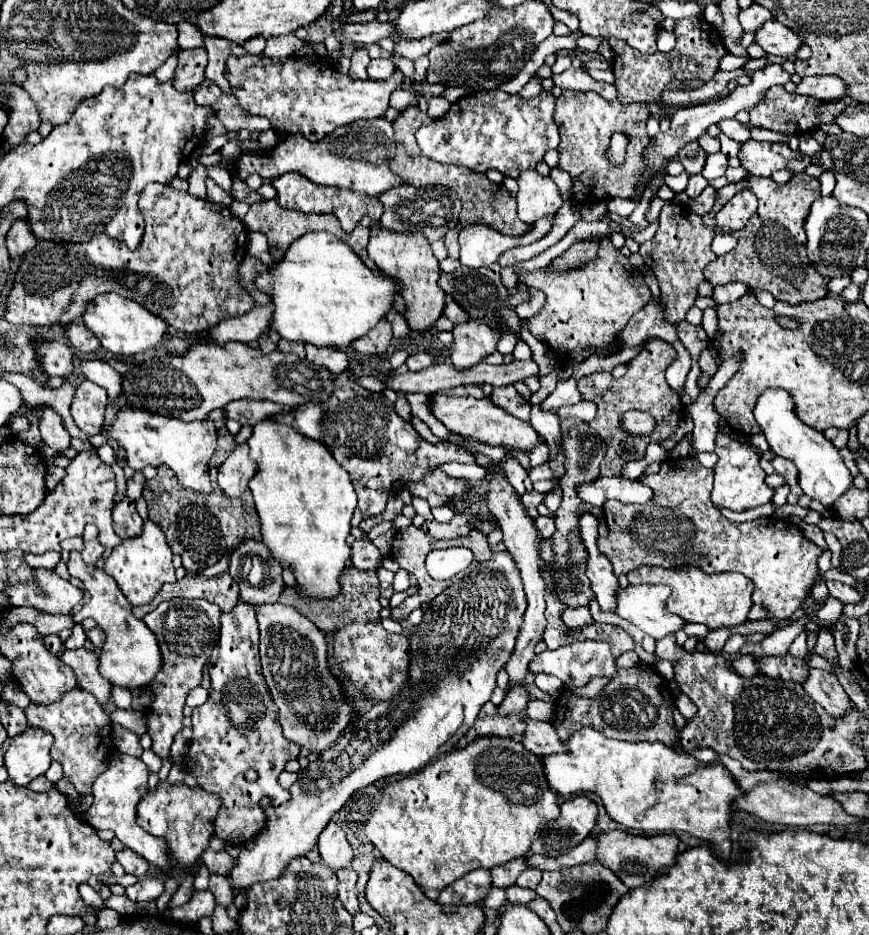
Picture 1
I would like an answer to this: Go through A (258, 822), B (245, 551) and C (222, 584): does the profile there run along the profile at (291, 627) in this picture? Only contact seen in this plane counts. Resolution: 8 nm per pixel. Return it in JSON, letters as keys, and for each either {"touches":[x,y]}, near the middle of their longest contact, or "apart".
{"A":{"touches":[267,685]},"B":{"touches":[267,603]},"C":"apart"}

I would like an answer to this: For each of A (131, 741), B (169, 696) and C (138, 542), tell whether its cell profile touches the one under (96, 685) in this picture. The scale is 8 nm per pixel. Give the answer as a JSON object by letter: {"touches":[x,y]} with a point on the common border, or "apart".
{"A":"apart","B":"apart","C":"apart"}

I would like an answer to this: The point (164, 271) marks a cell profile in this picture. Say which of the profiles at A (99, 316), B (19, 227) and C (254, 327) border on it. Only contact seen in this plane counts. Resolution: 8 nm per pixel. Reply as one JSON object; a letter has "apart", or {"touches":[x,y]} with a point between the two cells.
{"A":{"touches":[131,300]},"B":{"touches":[29,249]},"C":{"touches":[228,318]}}

